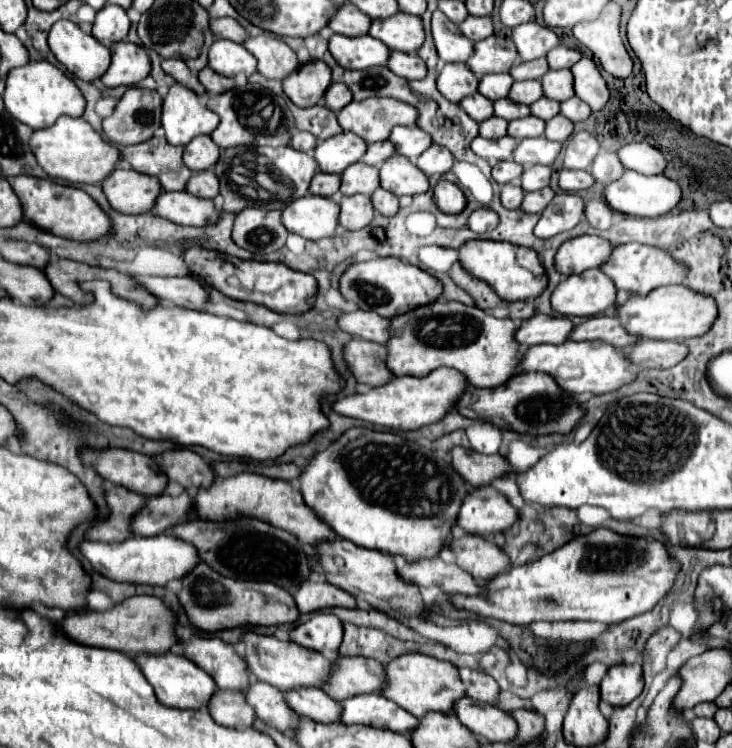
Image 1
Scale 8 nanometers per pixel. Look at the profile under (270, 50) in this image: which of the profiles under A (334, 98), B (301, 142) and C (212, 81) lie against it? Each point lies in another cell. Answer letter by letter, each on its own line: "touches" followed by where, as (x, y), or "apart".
A: apart
B: apart
C: apart

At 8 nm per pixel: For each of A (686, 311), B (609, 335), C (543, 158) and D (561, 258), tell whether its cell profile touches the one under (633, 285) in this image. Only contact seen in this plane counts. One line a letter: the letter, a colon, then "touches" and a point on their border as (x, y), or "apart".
A: touches (653, 288)
B: apart
C: apart
D: touches (609, 256)

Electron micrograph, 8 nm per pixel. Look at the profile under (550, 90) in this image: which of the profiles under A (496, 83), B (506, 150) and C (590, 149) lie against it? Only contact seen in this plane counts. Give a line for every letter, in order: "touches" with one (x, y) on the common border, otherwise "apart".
A: apart
B: apart
C: apart

